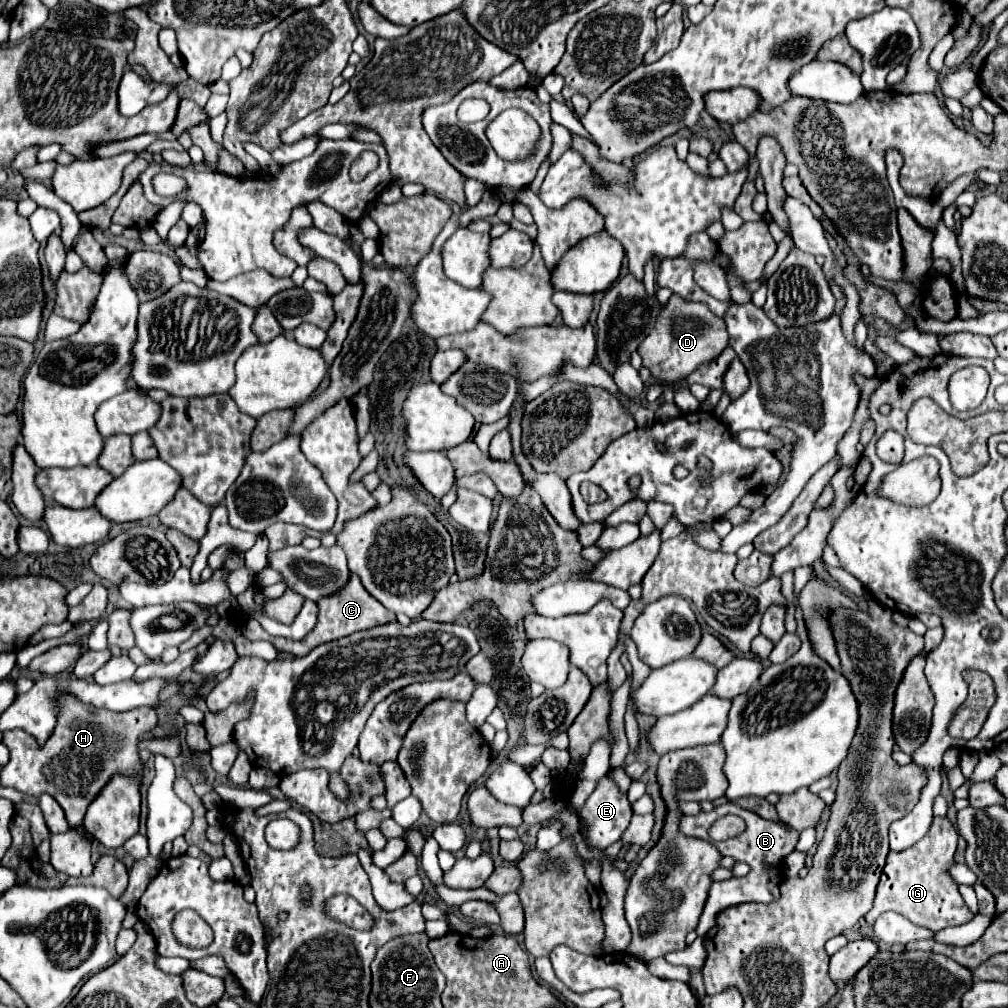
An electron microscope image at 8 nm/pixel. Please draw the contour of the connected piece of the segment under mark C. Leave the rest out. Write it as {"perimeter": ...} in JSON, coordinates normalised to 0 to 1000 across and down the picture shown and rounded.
{"perimeter":[[[352,568],[346,570],[346,576],[342,578],[342,582],[330,590],[324,590],[324,592],[318,592],[314,596],[316,600],[316,616],[311,624],[311,628],[299,636],[287,636],[287,634],[281,634],[281,632],[271,632],[271,630],[265,630],[263,624],[255,618],[253,614],[253,634],[263,634],[263,636],[269,636],[273,640],[273,636],[279,636],[279,640],[275,638],[273,644],[279,646],[279,648],[287,648],[291,652],[301,652],[303,648],[307,648],[311,642],[318,640],[318,638],[326,638],[326,636],[334,636],[342,630],[348,630],[352,626],[360,626],[360,624],[368,624],[368,622],[374,622],[374,620],[382,620],[382,618],[388,618],[392,616],[392,610],[386,608],[372,592],[368,592],[362,582],[358,580],[356,572]]]}

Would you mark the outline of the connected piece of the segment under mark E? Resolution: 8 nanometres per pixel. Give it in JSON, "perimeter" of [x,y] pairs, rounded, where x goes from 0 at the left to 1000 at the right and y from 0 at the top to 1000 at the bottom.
{"perimeter":[[[596,773],[574,811],[582,816],[582,836],[600,842],[616,832],[626,814],[626,797],[606,773]]]}

